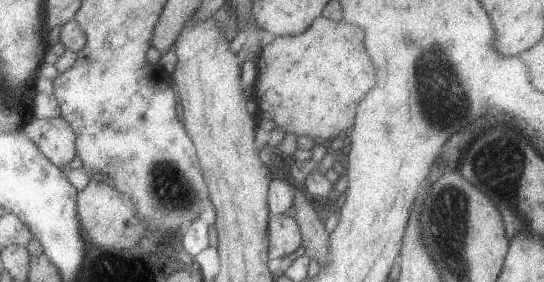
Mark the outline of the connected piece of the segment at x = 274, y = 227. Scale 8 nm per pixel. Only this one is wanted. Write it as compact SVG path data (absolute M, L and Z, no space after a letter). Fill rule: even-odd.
M286 213L274 215L270 223L270 235L272 240L271 257L283 258L297 252L304 244L304 228L296 219Z

